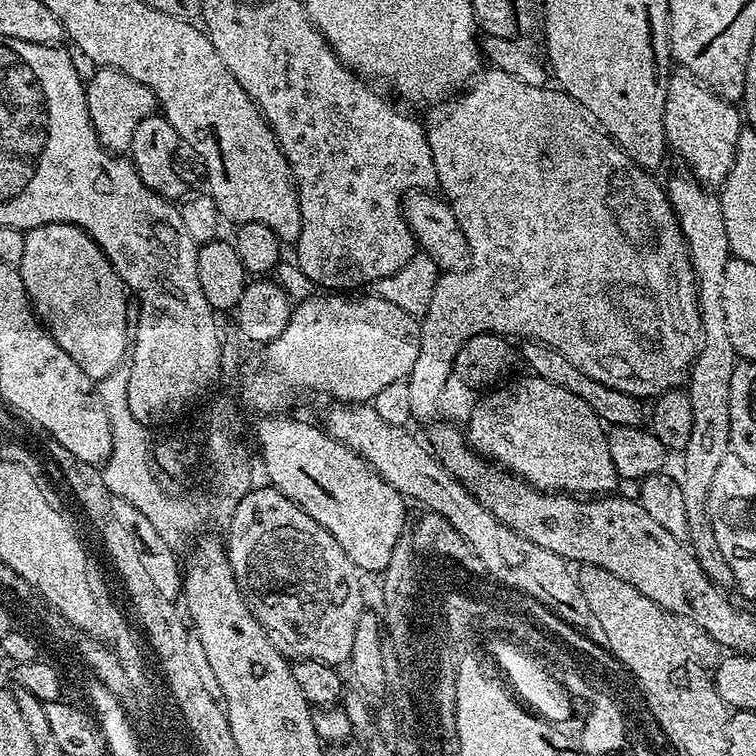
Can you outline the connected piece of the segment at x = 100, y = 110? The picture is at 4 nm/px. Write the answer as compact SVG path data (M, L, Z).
M99 67L94 72L85 83L88 117L92 120L100 143L109 151L123 152L131 142L133 144L140 122L153 113L156 106L154 94L149 88L114 68Z

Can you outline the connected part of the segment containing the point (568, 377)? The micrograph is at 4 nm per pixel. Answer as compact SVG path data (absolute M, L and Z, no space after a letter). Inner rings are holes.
M528 342L523 345L522 360L526 368L528 364L527 371L531 375L540 376L546 382L550 382L554 386L562 386L566 390L570 390L570 394L582 398L582 402L586 402L586 406L590 406L590 410L594 410L596 417L605 425L612 428L639 428L645 423L646 408L644 412L643 406L640 405L643 404L641 397L631 396L623 393L622 390L611 389L610 386L595 381L582 370L576 369L574 363L568 361L558 349L554 349L548 344Z

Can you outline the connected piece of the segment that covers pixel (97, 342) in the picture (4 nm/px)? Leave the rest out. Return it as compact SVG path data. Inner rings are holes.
M43 224L25 235L18 271L36 316L46 325L58 346L74 358L75 364L88 375L89 380L104 380L120 363L125 363L130 348L129 297L107 254L84 229L77 228L75 224Z

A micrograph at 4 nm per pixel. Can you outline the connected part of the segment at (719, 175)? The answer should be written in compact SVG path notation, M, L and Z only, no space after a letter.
M679 74L667 77L664 90L664 138L669 149L672 148L684 159L689 173L705 189L719 189L728 179L732 163L736 157L736 143L742 131L742 112L735 103L716 96L709 88L704 87L694 76Z

